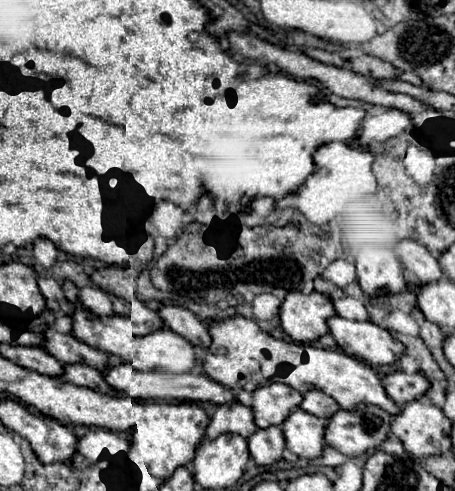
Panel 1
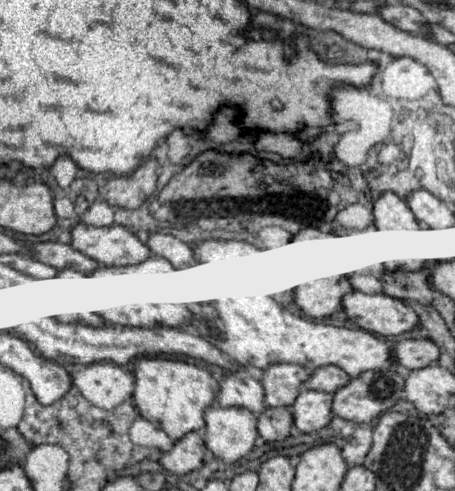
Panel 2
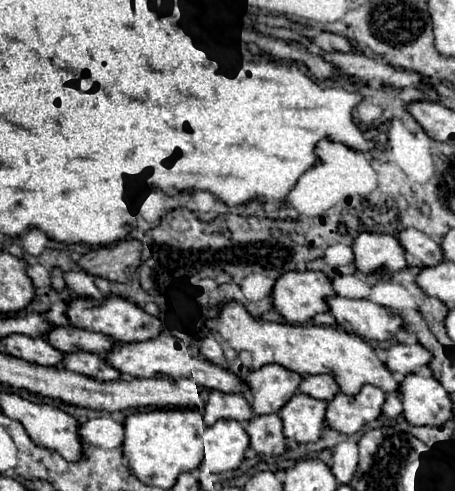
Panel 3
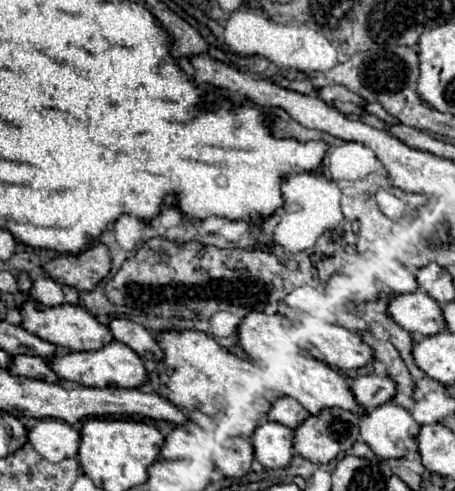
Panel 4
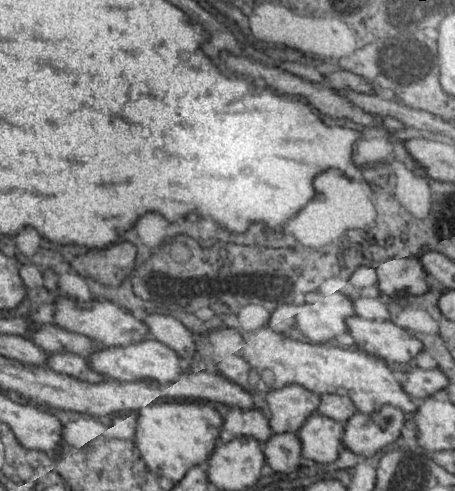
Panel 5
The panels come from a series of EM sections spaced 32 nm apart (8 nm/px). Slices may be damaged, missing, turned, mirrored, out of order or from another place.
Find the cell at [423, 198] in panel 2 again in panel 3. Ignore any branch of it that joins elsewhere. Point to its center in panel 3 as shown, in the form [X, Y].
[415, 243]

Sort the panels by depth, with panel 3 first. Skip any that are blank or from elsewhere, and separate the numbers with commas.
3, 5, 1, 4, 2

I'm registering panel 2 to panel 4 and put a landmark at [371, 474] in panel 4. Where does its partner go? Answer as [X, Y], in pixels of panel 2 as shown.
[414, 429]

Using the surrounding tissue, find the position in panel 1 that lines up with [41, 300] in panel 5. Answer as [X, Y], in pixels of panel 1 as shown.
[63, 313]

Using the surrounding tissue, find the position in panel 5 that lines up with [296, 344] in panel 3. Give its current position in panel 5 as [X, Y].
[319, 364]

